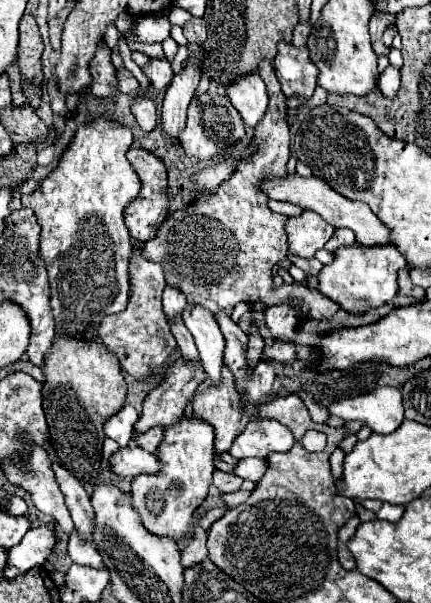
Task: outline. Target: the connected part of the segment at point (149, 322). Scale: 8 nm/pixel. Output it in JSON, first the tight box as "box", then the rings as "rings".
{"box":[99,244,177,380],"rings":[[[143,244],[133,250],[131,260],[129,260],[131,296],[129,296],[127,310],[105,316],[99,326],[99,338],[103,340],[107,350],[119,358],[119,364],[127,374],[139,380],[153,374],[153,370],[161,366],[177,346],[169,330],[163,306],[161,306],[161,292],[165,288],[163,266],[159,262],[151,262],[143,258],[141,250],[143,250]]]}

